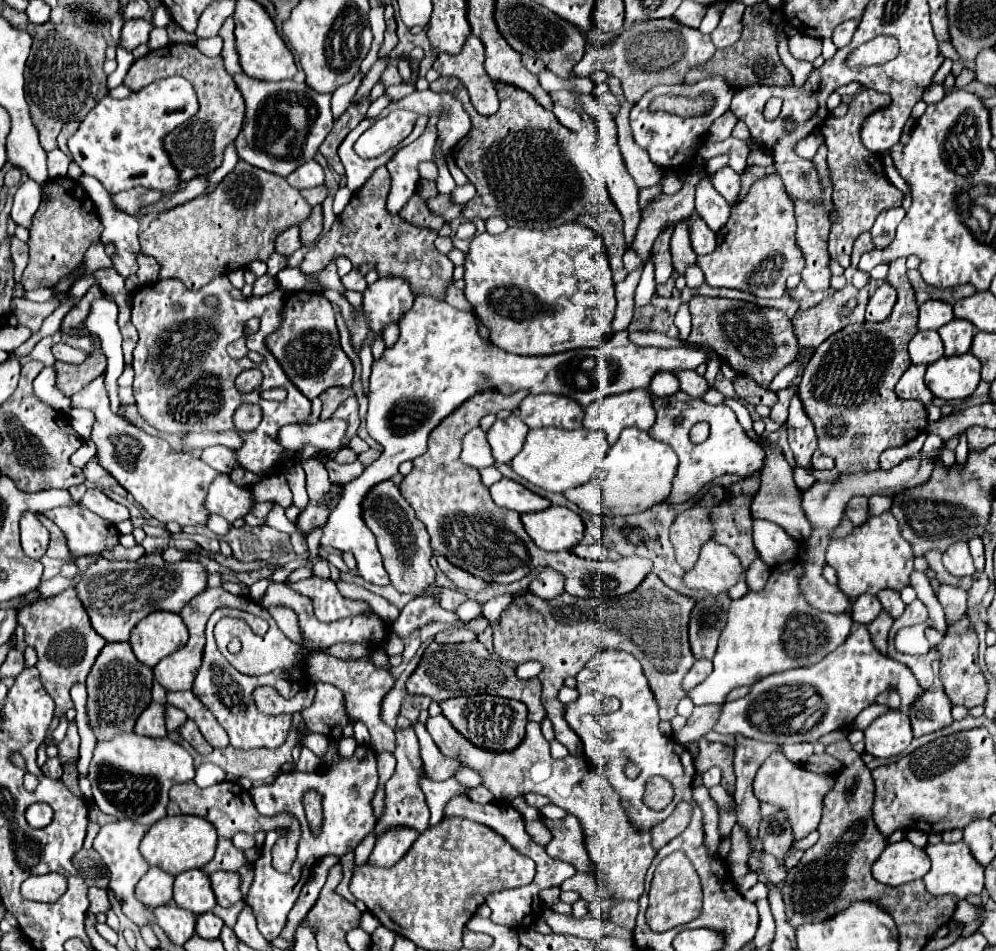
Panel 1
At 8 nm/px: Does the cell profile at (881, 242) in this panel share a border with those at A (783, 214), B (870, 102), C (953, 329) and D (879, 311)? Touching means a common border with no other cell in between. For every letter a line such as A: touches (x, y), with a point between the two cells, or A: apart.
A: apart
B: touches (881, 212)
C: apart
D: apart

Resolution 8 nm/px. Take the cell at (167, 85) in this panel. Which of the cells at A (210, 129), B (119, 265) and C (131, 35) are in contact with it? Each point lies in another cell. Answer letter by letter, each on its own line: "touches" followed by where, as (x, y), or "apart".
A: touches (180, 125)
B: touches (99, 181)
C: apart

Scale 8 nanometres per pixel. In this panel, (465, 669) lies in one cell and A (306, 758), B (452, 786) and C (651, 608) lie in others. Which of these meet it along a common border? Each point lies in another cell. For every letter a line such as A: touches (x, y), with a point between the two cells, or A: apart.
A: apart
B: apart
C: touches (541, 690)

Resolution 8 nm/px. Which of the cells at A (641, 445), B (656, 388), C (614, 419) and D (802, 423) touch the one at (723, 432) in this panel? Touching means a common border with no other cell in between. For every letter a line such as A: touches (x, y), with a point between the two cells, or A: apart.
A: touches (673, 451)
B: touches (666, 395)
C: touches (655, 413)
D: apart

